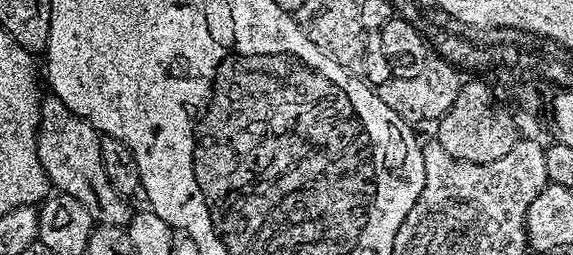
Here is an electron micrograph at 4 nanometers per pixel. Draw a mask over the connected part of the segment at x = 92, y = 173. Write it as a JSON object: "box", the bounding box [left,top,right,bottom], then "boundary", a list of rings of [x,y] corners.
{"box":[46,110,138,230],"boundary":[[[70,110],[64,111],[69,114],[68,118],[64,118],[64,126],[58,126],[52,132],[52,148],[46,148],[46,170],[48,176],[52,179],[52,187],[57,193],[66,198],[70,198],[70,202],[74,202],[74,206],[78,206],[78,210],[83,214],[85,221],[93,224],[101,224],[102,226],[123,226],[125,230],[131,228],[133,220],[137,219],[138,211],[132,203],[133,197],[126,196],[117,190],[114,190],[113,184],[106,176],[106,169],[102,164],[102,154],[100,153],[100,139],[97,129],[87,124],[82,118],[78,118],[78,114],[70,114]]]}

